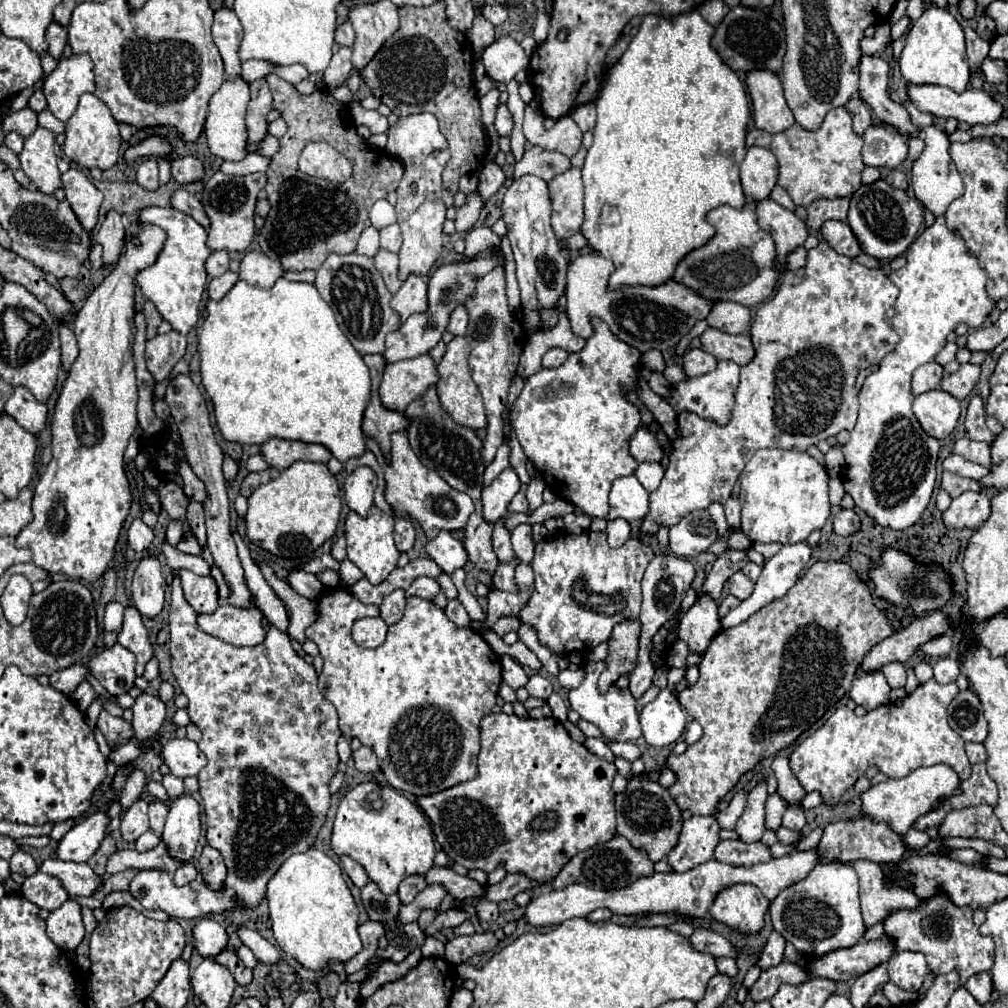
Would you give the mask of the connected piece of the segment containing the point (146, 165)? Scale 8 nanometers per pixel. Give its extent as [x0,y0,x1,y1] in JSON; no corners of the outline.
[137,160,159,190]

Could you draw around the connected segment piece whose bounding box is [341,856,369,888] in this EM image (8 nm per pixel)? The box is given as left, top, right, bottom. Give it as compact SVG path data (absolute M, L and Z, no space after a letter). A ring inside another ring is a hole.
M341 856L341 862L343 862L343 868L345 868L347 876L351 878L351 882L353 882L357 888L363 888L363 886L369 882L369 876L367 876L367 872L363 870L361 864L357 864L357 862L351 860L349 856Z

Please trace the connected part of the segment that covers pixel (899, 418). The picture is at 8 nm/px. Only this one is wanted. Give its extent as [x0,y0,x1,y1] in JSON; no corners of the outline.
[841,218,995,530]

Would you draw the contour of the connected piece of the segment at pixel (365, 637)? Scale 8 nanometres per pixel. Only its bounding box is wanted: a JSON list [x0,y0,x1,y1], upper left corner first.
[353,618,387,648]

